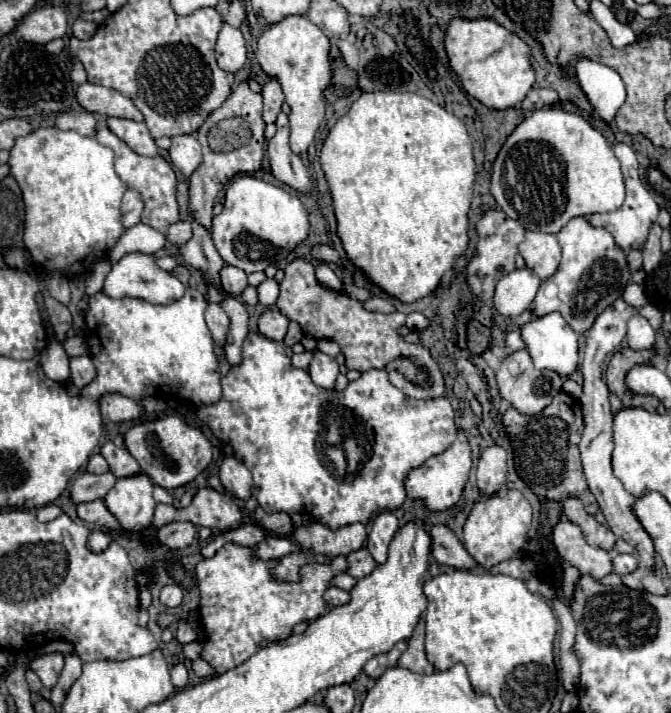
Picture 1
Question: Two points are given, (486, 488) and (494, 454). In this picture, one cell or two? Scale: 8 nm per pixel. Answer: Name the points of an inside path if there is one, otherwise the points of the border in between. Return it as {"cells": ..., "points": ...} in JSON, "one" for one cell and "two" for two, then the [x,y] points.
{"cells":"one","points":[[490,487]]}

